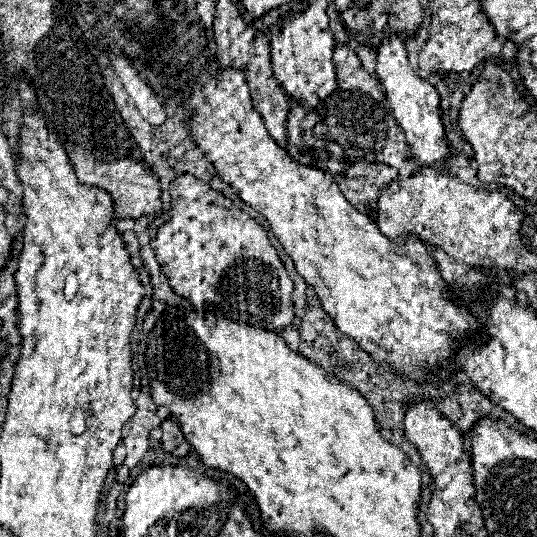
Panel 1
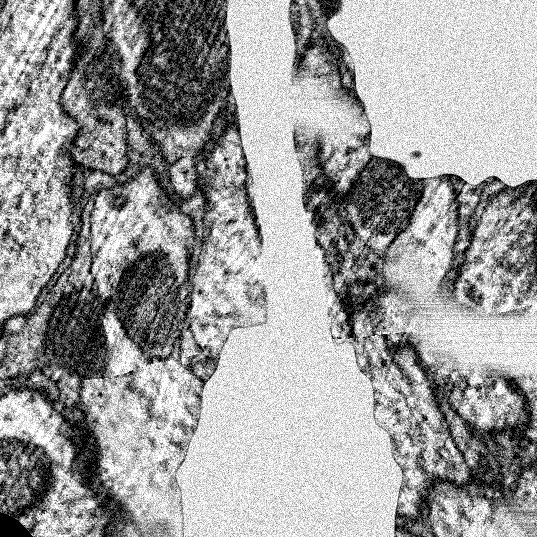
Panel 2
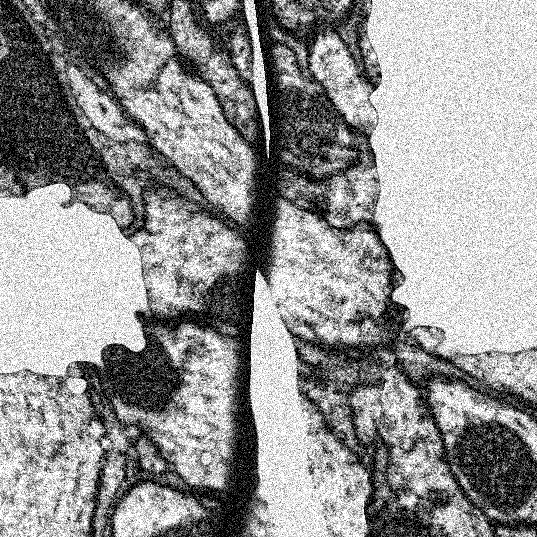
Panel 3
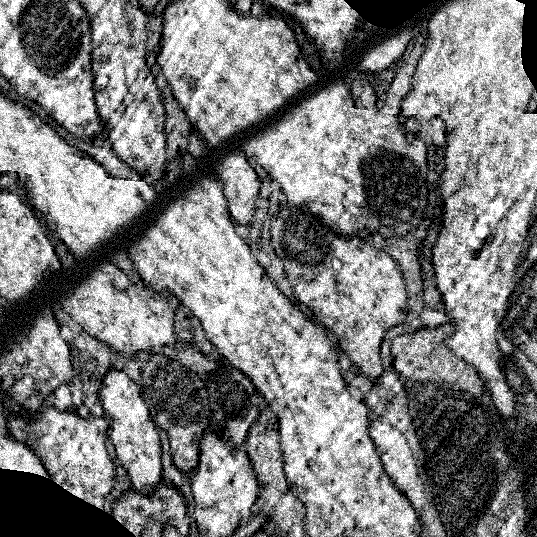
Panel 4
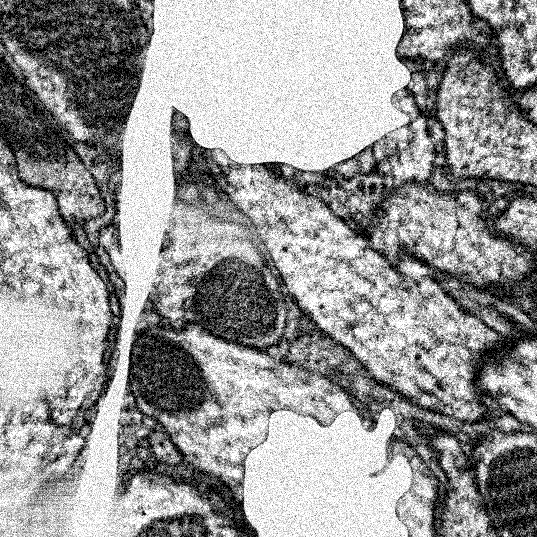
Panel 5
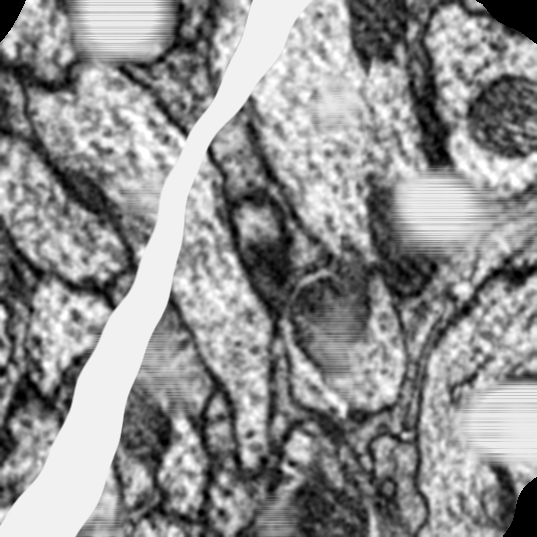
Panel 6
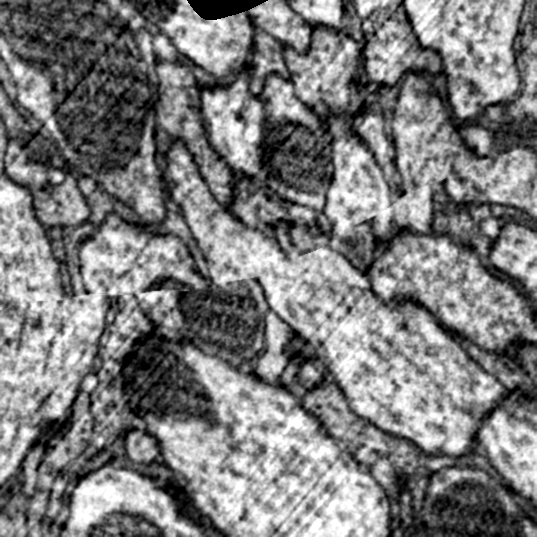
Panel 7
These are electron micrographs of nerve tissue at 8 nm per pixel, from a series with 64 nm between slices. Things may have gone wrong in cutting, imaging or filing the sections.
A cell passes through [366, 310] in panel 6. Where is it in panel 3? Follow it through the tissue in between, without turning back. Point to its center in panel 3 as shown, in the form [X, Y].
[187, 267]

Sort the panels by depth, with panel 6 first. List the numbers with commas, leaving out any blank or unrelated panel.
6, 7, 2, 5, 1, 3, 4

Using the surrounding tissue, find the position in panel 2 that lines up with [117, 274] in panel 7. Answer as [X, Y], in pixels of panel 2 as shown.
[122, 236]

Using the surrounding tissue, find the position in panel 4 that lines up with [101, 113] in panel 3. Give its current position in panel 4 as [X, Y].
[398, 449]

